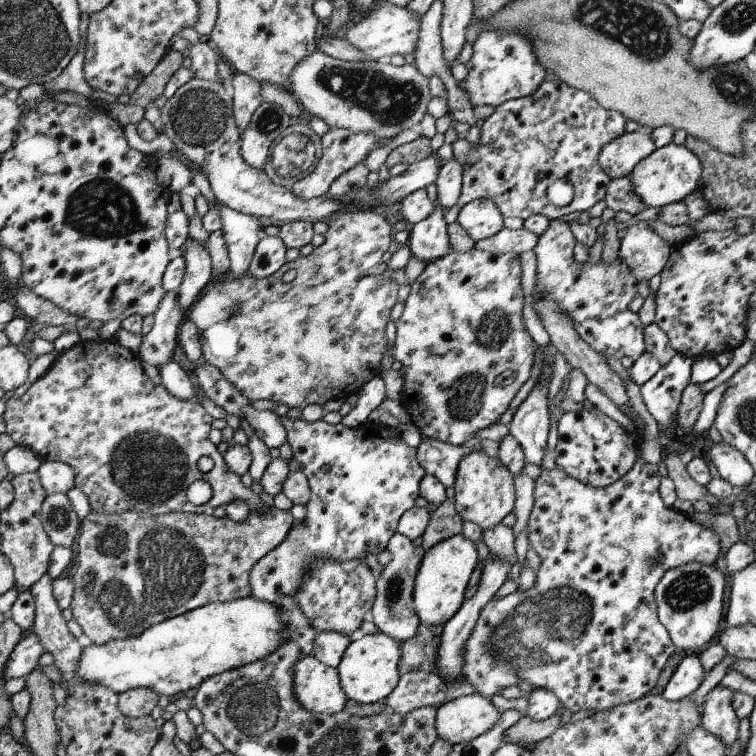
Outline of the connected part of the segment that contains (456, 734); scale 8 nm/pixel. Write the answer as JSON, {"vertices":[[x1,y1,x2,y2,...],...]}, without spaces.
{"vertices":[[476,693,439,705,434,724,439,738,453,746,478,738,500,715,489,698]]}

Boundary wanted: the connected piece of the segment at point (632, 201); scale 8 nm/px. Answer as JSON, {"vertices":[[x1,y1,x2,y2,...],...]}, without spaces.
{"vertices":[[629,177,611,179,605,194,605,201,607,206,615,212,625,210,632,215,648,208,634,192,632,181]]}

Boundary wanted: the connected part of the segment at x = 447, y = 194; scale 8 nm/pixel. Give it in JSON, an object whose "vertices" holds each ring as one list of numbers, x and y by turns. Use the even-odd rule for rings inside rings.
{"vertices":[[454,158,443,162,435,184,437,186,436,202,446,211,459,204,463,179,462,165]]}

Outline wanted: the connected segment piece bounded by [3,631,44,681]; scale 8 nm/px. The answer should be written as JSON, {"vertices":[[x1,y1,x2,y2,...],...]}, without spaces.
{"vertices":[[32,631,24,634,9,654,3,670,3,678,7,681,11,678,28,676,38,668,38,659,43,653,44,647,40,639]]}

